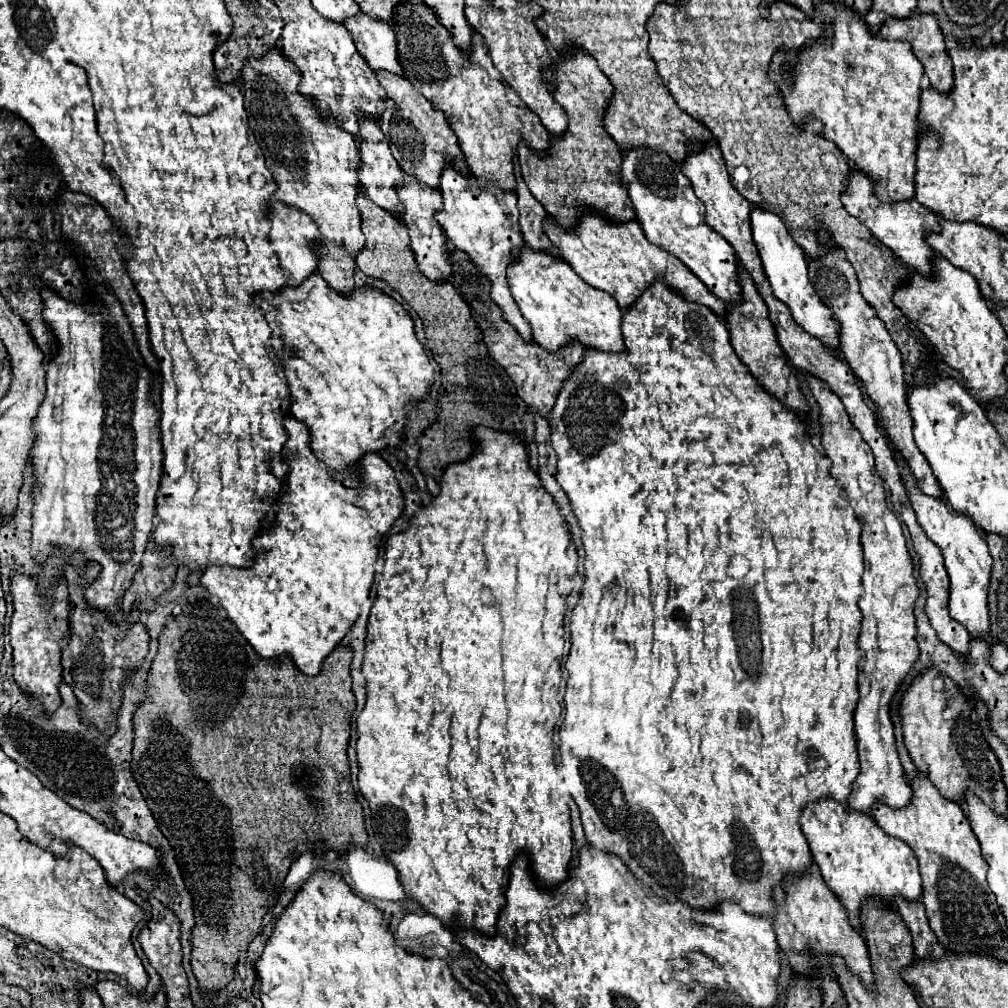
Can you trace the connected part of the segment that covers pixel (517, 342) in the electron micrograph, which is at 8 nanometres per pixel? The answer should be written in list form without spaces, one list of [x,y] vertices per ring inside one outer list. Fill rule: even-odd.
[[[449,246],[449,264],[451,264],[451,282],[453,282],[455,290],[461,292],[461,296],[467,300],[467,304],[471,308],[471,316],[481,328],[485,344],[487,344],[491,356],[501,366],[505,366],[505,370],[509,372],[509,376],[513,378],[513,382],[517,386],[517,394],[521,396],[521,400],[533,412],[539,412],[541,416],[547,416],[551,412],[553,404],[555,404],[555,396],[559,394],[561,382],[571,374],[571,368],[581,360],[583,348],[581,348],[579,340],[567,342],[565,348],[559,348],[557,352],[545,350],[535,340],[531,340],[531,342],[523,340],[521,334],[503,318],[501,308],[495,302],[491,302],[489,280],[477,268],[477,264],[467,254],[459,252],[453,246]]]

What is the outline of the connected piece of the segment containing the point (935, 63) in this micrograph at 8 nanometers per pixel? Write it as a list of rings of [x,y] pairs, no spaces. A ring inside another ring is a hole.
[[[915,12],[909,18],[887,18],[879,28],[879,36],[883,36],[885,40],[907,40],[913,48],[913,54],[923,64],[925,74],[931,80],[931,86],[937,88],[939,92],[951,90],[951,86],[953,86],[953,66],[951,66],[951,58],[945,50],[943,32],[941,32],[939,24],[937,24],[937,18],[933,14]]]

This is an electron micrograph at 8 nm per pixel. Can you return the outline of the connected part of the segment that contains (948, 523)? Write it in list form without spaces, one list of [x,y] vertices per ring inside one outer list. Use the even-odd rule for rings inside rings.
[[[891,440],[887,442],[895,454],[895,460],[901,468],[901,478],[903,484],[907,488],[909,500],[913,504],[913,510],[917,514],[917,522],[921,524],[921,528],[925,530],[925,534],[941,548],[943,558],[945,558],[945,568],[951,580],[951,596],[949,596],[949,614],[951,618],[955,618],[957,622],[965,624],[969,630],[969,636],[989,636],[989,610],[987,610],[987,588],[989,588],[989,578],[991,578],[991,554],[989,554],[989,546],[983,540],[983,534],[979,532],[979,528],[975,526],[975,522],[971,520],[969,514],[957,512],[949,506],[949,502],[945,498],[933,498],[921,492],[917,478],[913,476],[911,468],[907,468],[907,460],[895,450],[895,446],[891,444]]]

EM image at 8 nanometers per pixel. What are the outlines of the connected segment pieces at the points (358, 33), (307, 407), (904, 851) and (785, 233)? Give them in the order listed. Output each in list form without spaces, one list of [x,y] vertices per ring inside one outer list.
[[[357,12],[355,16],[345,20],[347,30],[351,30],[357,50],[365,56],[367,64],[373,70],[387,70],[393,74],[401,74],[397,48],[395,48],[395,34],[391,26],[379,18],[369,16],[367,12]]]
[[[311,274],[307,280],[303,280],[299,286],[291,288],[291,286],[285,286],[281,292],[269,292],[269,290],[263,290],[255,296],[259,304],[259,308],[265,312],[265,318],[269,322],[269,328],[271,328],[271,346],[275,348],[275,352],[279,354],[279,360],[283,364],[283,370],[285,370],[285,378],[289,380],[289,392],[291,392],[291,414],[299,420],[303,420],[309,428],[309,434],[311,434],[311,448],[315,452],[315,456],[327,466],[327,470],[331,470],[331,474],[335,478],[339,478],[343,484],[347,486],[359,486],[359,480],[355,474],[349,472],[349,468],[369,450],[373,452],[379,452],[381,448],[387,448],[387,446],[397,446],[401,434],[403,434],[403,426],[405,426],[405,406],[411,402],[411,400],[421,400],[429,394],[429,388],[431,388],[431,382],[433,382],[433,366],[429,362],[429,356],[423,348],[423,344],[417,340],[415,336],[415,328],[413,328],[413,320],[409,316],[409,312],[399,304],[395,302],[391,296],[387,296],[383,290],[379,288],[353,288],[349,296],[343,296],[341,292],[333,290],[319,274]]]
[[[819,800],[815,804],[807,804],[803,808],[803,814],[801,814],[801,830],[809,842],[809,848],[813,852],[813,858],[821,870],[821,876],[823,880],[827,882],[829,890],[839,896],[839,900],[843,900],[843,908],[847,910],[847,916],[849,916],[849,922],[851,926],[863,934],[863,926],[861,926],[861,908],[863,908],[863,902],[867,898],[877,898],[879,902],[883,902],[885,906],[889,908],[895,908],[895,898],[901,896],[905,898],[907,902],[919,902],[921,896],[923,896],[923,886],[921,886],[921,874],[919,874],[919,868],[917,868],[917,858],[913,854],[913,850],[903,842],[903,840],[897,840],[897,838],[891,838],[887,836],[871,816],[865,816],[861,812],[847,812],[841,808],[839,802],[835,800]]]
[[[759,206],[751,208],[751,228],[753,228],[753,240],[757,244],[761,262],[763,262],[763,270],[767,274],[767,280],[773,288],[773,294],[789,306],[795,322],[809,334],[813,334],[815,338],[819,338],[821,342],[839,348],[839,326],[837,320],[833,320],[831,312],[825,308],[825,304],[821,302],[821,298],[817,296],[817,292],[813,290],[809,276],[807,276],[807,256],[803,252],[803,248],[791,238],[787,226],[783,224],[783,220],[775,214],[775,212],[767,212]]]

